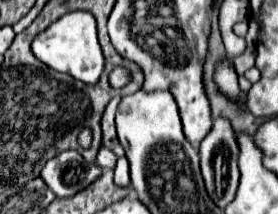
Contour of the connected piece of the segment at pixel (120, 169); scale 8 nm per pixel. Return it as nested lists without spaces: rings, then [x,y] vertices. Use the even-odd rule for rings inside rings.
[[[118,158],[115,166],[115,182],[117,186],[129,186],[129,162],[127,158]]]

